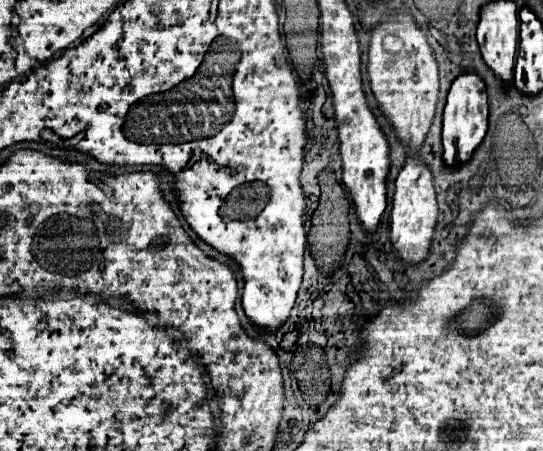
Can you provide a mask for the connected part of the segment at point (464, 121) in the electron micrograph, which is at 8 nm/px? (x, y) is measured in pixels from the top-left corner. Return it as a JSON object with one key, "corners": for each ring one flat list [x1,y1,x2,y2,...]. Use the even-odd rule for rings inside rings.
{"corners":[[462,72,452,82,448,92,446,108,444,108,444,130,442,130,442,146,444,160,448,166,462,164,462,160,470,160,474,148,482,142,488,128,488,94,486,84,476,72]]}

